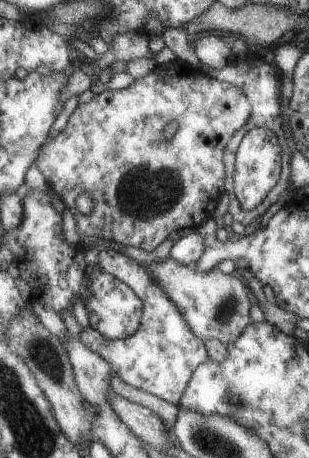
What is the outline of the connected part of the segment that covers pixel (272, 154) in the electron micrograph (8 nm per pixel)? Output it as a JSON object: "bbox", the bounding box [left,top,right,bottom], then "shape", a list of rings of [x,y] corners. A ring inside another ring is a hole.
{"bbox":[234,127,281,210],"shape":[[[263,127],[245,131],[234,154],[234,195],[243,210],[255,208],[275,186],[280,175],[281,149],[276,134]]]}

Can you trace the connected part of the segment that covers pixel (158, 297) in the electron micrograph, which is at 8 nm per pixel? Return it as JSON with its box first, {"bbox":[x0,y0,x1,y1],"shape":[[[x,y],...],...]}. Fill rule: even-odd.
{"bbox":[80,248,208,406],"shape":[[[112,248],[99,251],[99,257],[97,265],[127,283],[141,299],[141,322],[139,328],[124,339],[107,338],[89,326],[80,333],[82,342],[107,359],[124,382],[177,406],[189,384],[191,373],[208,358],[204,340],[193,334],[186,325],[181,312],[162,289],[162,284],[150,277],[147,265],[139,266],[135,260]]]}

